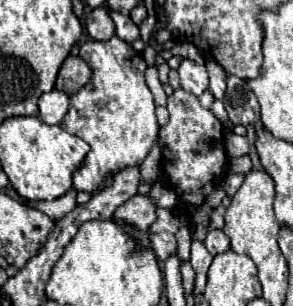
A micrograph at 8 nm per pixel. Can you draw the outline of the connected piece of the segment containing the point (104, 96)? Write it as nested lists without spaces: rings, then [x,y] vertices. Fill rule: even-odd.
[[[112,37],[110,41],[92,41],[90,39],[80,47],[80,57],[90,65],[92,79],[78,93],[74,93],[70,97],[70,111],[66,113],[62,123],[68,133],[70,133],[70,127],[74,127],[74,135],[90,143],[92,151],[86,155],[84,163],[74,173],[74,189],[94,193],[108,175],[114,175],[126,167],[140,165],[144,161],[144,157],[150,153],[152,145],[156,143],[160,127],[158,127],[156,113],[154,113],[152,93],[144,81],[146,63],[128,43],[124,43],[118,37]]]

